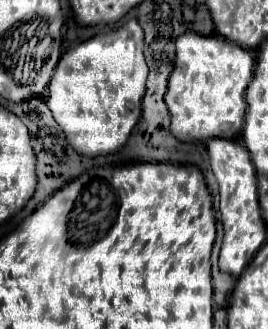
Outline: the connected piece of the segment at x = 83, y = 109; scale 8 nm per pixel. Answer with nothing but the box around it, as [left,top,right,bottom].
[47,20,147,158]

